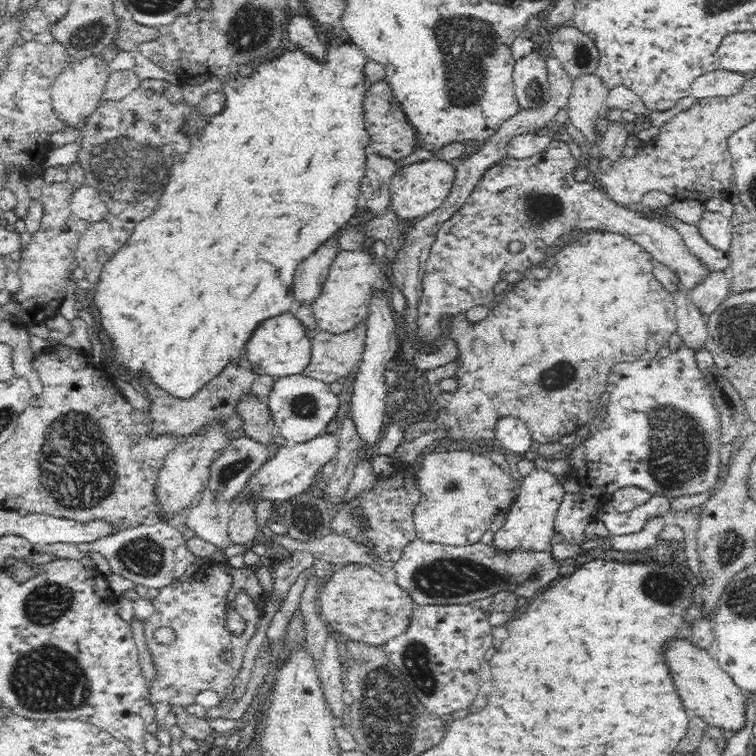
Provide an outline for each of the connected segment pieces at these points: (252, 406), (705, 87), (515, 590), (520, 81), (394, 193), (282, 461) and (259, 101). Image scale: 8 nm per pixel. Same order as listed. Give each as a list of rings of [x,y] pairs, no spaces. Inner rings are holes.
[[[252,396],[240,402],[239,411],[245,419],[242,435],[250,436],[261,442],[272,442],[276,438],[272,419],[268,415],[266,400]]]
[[[719,69],[703,76],[698,76],[692,83],[690,95],[698,100],[732,96],[740,92],[745,77],[745,74]]]
[[[414,540],[405,549],[403,558],[392,564],[397,572],[397,583],[410,591],[418,605],[443,605],[470,603],[494,596],[498,592],[509,592],[518,598],[530,600],[538,592],[548,588],[560,576],[567,561],[554,556],[548,550],[529,550],[522,546],[499,548],[482,541],[470,545],[448,546],[440,542]]]
[[[535,51],[516,60],[513,80],[520,110],[538,110],[548,104],[551,91],[543,54]]]
[[[428,159],[398,167],[389,184],[389,203],[386,212],[392,212],[392,215],[402,220],[427,216],[450,194],[456,178],[455,167],[456,163],[439,159]]]
[[[324,432],[314,436],[312,440],[294,444],[294,446],[281,447],[279,452],[266,461],[258,470],[250,473],[242,490],[231,498],[233,507],[240,504],[256,504],[262,500],[283,501],[291,496],[304,492],[320,475],[322,467],[337,455],[339,442],[337,432]]]
[[[331,36],[328,48],[328,65],[318,65],[304,56],[301,52],[286,51],[284,58],[270,62],[266,66],[255,68],[248,77],[240,75],[227,76],[223,90],[226,95],[226,108],[221,113],[208,119],[198,135],[191,138],[190,150],[176,155],[170,169],[170,180],[164,188],[162,204],[158,210],[136,224],[132,236],[99,268],[98,278],[94,282],[91,300],[98,310],[102,334],[108,340],[108,348],[104,357],[98,358],[99,366],[114,382],[134,382],[134,380],[148,380],[156,384],[160,390],[168,393],[172,398],[188,400],[192,398],[210,380],[218,376],[229,362],[233,362],[244,350],[252,333],[266,318],[274,318],[284,314],[294,304],[294,272],[298,262],[310,254],[326,236],[330,236],[342,223],[348,222],[356,212],[356,201],[359,194],[359,182],[365,168],[365,154],[369,151],[369,134],[366,130],[364,118],[363,98],[366,88],[363,74],[367,58],[353,43],[339,43],[337,36]]]

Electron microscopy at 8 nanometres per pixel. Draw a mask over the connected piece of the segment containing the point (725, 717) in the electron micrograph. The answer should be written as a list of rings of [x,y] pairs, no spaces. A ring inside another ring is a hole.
[[[674,636],[664,642],[660,656],[686,708],[692,708],[700,718],[704,718],[707,724],[720,726],[724,730],[735,732],[742,726],[746,716],[744,692],[720,666],[718,660],[710,655],[708,648],[698,646],[696,642],[690,642],[688,638]]]

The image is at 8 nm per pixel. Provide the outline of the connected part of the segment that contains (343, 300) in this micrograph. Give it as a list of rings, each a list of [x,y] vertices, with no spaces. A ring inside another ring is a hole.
[[[369,248],[340,251],[322,290],[310,302],[317,330],[330,334],[352,332],[365,320],[370,291],[373,287],[380,286],[384,280],[385,277],[378,267],[378,260],[372,256]]]

